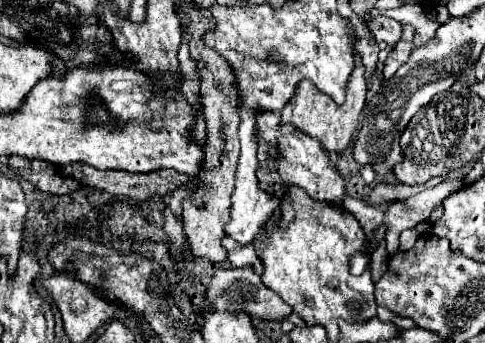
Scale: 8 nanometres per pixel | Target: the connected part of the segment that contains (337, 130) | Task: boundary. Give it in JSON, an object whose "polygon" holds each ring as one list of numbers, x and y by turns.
{"polygon":[[354,53,356,57,356,69,352,71,352,77,348,79,348,93,346,93,346,101,344,105,336,105,332,101,332,97,328,97,326,93,320,93,312,81,304,79,300,81,292,101,288,101,288,105,282,109,282,123,292,123,296,125,300,131,308,133,310,137,318,139,322,143,322,147,332,153,332,155,338,155,344,147,350,145,352,141,352,135,356,131,356,125,358,125,358,117,360,117,360,111,364,107,364,99,366,99,366,81,364,81,364,65,362,65,362,59,358,53]]}

